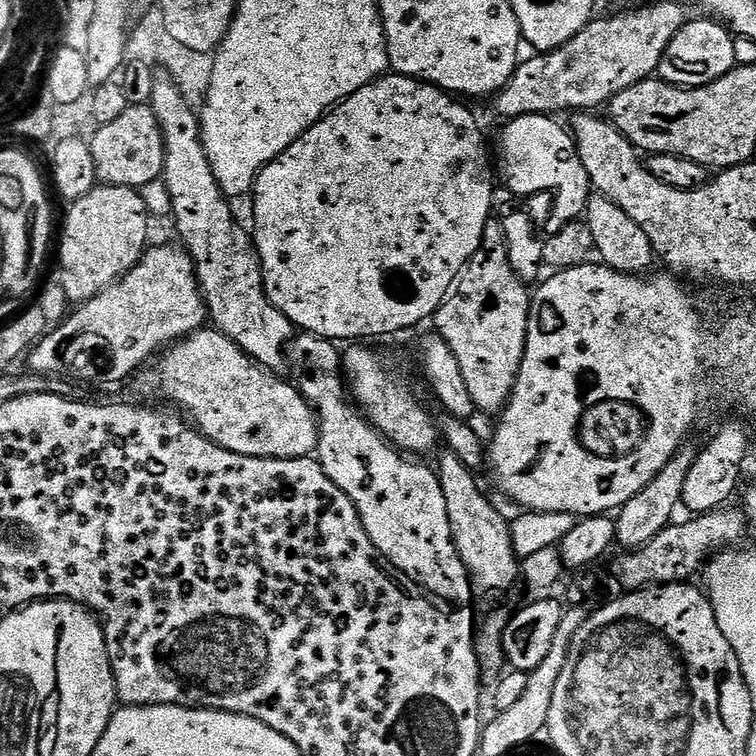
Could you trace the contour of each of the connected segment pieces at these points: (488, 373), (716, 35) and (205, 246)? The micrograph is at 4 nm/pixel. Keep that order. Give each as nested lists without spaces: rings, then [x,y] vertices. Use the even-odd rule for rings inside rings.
[[[489,219],[482,234],[479,250],[468,261],[467,268],[460,273],[448,299],[436,311],[434,317],[435,331],[449,344],[450,350],[458,360],[458,366],[461,367],[466,382],[466,390],[470,392],[477,413],[499,413],[512,396],[512,388],[516,384],[518,370],[522,366],[528,337],[530,292],[524,288],[527,288],[525,281],[519,280],[510,266],[510,258],[504,245],[504,231],[499,219]]]
[[[712,18],[706,19],[689,19],[683,30],[670,42],[670,46],[666,46],[658,69],[659,79],[675,88],[701,88],[737,67],[732,32],[723,23]]]
[[[160,70],[154,75],[154,90],[150,101],[154,114],[158,118],[160,128],[164,132],[164,175],[162,183],[170,197],[170,208],[176,211],[176,228],[184,239],[190,255],[196,259],[194,275],[202,289],[202,300],[206,305],[207,315],[217,329],[229,336],[247,356],[255,363],[268,370],[280,370],[286,364],[285,349],[294,336],[294,326],[284,317],[275,306],[268,301],[264,292],[262,269],[257,259],[256,249],[249,233],[244,232],[232,221],[232,208],[223,192],[220,183],[214,178],[210,162],[204,153],[200,141],[200,124],[193,105],[188,104],[184,94],[176,85],[173,77],[167,71]]]

